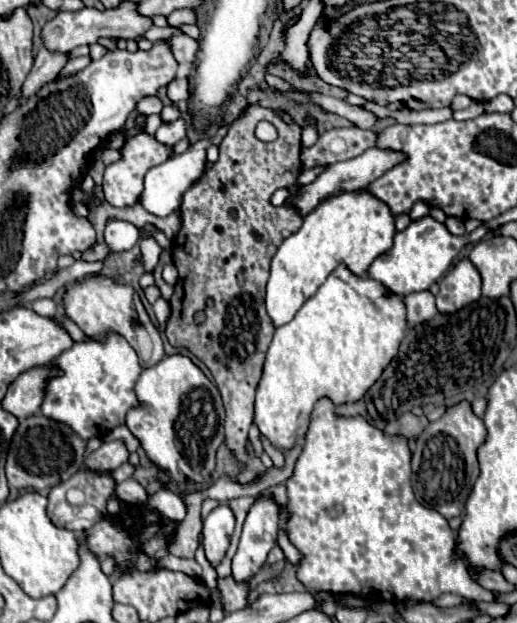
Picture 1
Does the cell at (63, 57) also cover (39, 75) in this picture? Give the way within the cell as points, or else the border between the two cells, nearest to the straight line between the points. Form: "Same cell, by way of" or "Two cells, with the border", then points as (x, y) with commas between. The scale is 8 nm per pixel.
Same cell, by way of (51, 64)

